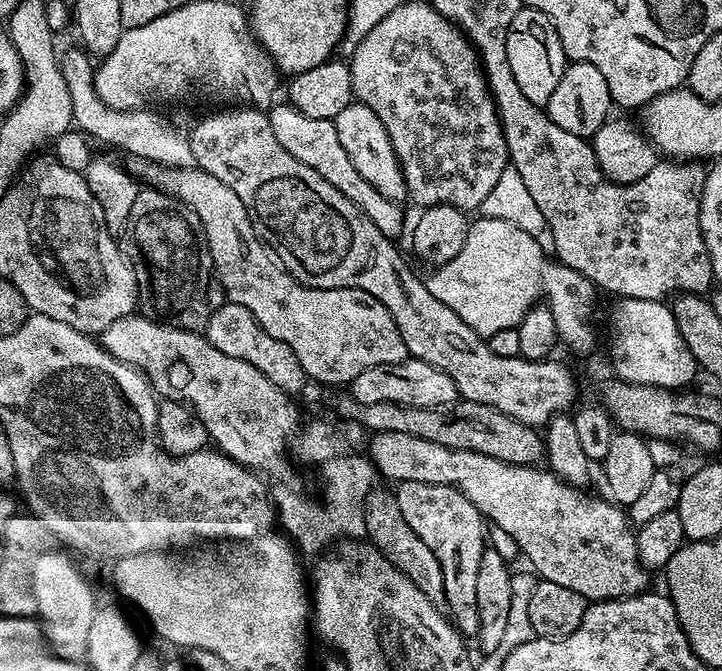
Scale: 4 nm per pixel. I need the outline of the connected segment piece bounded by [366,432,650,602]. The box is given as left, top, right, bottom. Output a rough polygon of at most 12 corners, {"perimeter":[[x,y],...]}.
{"perimeter":[[414,434],[366,455],[451,484],[589,602],[649,587],[621,505],[540,466]]}

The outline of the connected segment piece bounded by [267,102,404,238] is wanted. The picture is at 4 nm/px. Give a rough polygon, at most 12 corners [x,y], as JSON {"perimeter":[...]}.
{"perimeter":[[273,103],[268,121],[294,158],[399,237],[403,207],[362,178],[335,123]]}

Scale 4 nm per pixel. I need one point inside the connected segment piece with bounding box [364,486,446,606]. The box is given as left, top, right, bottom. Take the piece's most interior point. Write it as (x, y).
(387, 531)

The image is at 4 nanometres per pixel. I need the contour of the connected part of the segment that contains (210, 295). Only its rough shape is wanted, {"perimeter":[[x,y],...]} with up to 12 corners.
{"perimeter":[[141,187],[127,229],[138,300],[207,329],[225,303],[198,214]]}

